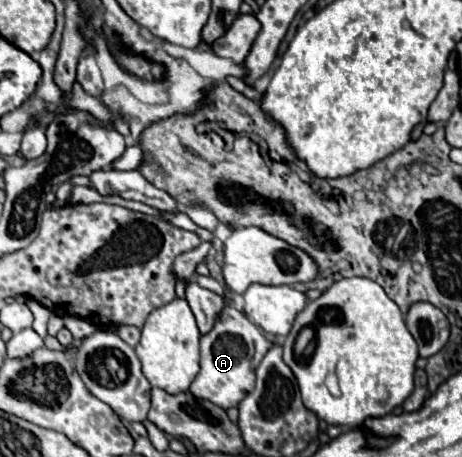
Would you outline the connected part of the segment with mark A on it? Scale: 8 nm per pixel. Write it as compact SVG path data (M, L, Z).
M225 306L211 332L201 336L201 370L189 390L195 398L211 400L223 410L237 406L245 398L245 394L253 390L255 368L269 348L271 342L265 340L263 332L251 320L247 320L245 314L241 314L233 306Z

